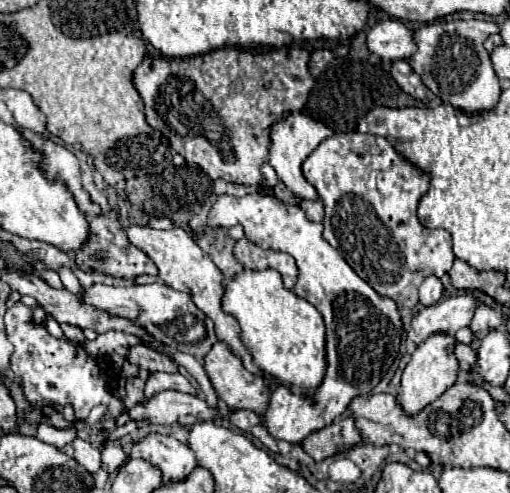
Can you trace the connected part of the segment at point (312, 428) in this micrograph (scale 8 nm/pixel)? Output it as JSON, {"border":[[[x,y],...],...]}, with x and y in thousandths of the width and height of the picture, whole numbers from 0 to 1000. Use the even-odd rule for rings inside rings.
{"border":[[[496,391],[496,396],[480,396],[480,400],[457,400],[457,396],[429,396],[425,412],[418,416],[418,424],[410,428],[410,460],[461,460],[473,456],[480,469],[480,481],[516,501],[516,505],[539,505],[539,509],[559,509],[567,513],[578,529],[582,529],[582,546],[586,546],[586,574],[578,574],[578,598],[594,602],[622,623],[622,631],[633,639],[637,647],[637,663],[641,663],[641,757],[633,777],[625,781],[625,789],[618,793],[614,809],[598,809],[594,801],[578,801],[575,793],[567,793],[567,785],[543,785],[531,805],[527,805],[527,822],[520,834],[520,862],[527,882],[539,895],[559,890],[571,903],[590,899],[598,886],[606,886],[610,878],[649,862],[657,850],[665,850],[684,813],[700,801],[720,801],[747,769],[747,744],[751,757],[767,744],[771,728],[778,724],[782,712],[782,696],[786,696],[786,639],[778,631],[778,619],[767,606],[743,602],[684,538],[680,529],[633,485],[633,452],[618,452],[610,444],[602,444],[602,436],[594,432],[594,424],[586,416],[559,416],[551,404],[543,404],[539,396],[527,391]]]}

